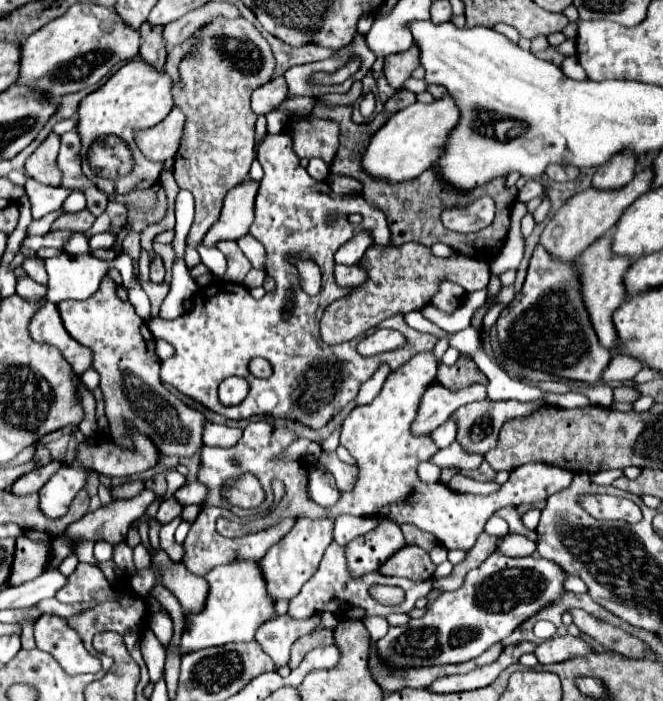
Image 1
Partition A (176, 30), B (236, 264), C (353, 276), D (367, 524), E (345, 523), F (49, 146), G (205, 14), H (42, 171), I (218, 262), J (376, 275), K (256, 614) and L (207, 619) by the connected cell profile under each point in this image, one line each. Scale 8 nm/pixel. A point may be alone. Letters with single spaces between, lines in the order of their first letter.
A G
B
C
D E
F H
I
J
K L

